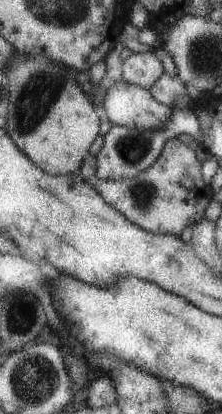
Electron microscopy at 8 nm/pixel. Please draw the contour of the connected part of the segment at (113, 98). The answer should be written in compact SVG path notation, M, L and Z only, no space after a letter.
M123 79L106 89L103 109L113 126L153 130L171 118L172 107L154 99L148 88Z

